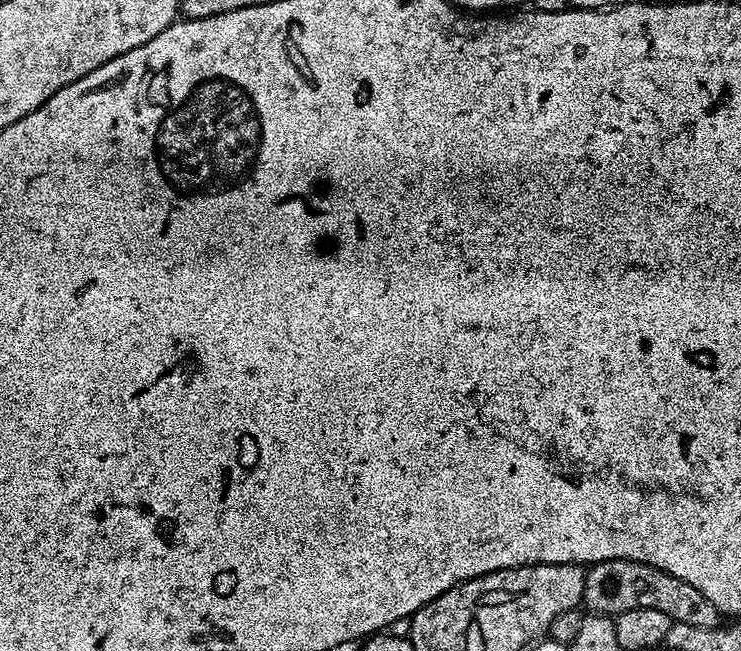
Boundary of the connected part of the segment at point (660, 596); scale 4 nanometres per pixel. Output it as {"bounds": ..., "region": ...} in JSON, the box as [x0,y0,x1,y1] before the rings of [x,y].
{"bounds":[583,560,722,628],"region":[[[603,560],[591,565],[584,574],[583,607],[589,613],[613,618],[621,616],[626,610],[662,610],[672,621],[686,626],[702,626],[703,628],[719,628],[722,614],[690,582],[682,582],[682,578],[674,578],[674,574],[666,574],[666,570],[658,570],[646,562],[633,560]]]}

